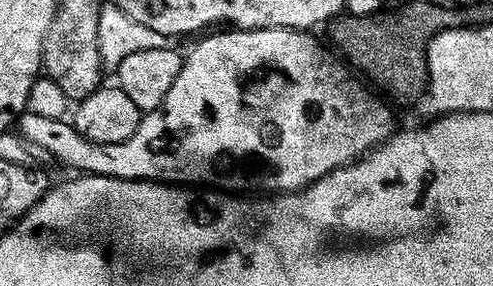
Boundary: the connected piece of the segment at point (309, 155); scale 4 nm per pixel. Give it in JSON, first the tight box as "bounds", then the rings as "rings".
{"bounds":[16,28,396,194],"rings":[[[251,28],[249,30],[218,30],[215,36],[202,40],[189,53],[185,53],[182,69],[172,82],[172,90],[164,94],[164,102],[156,106],[151,112],[145,113],[132,138],[124,138],[124,142],[92,142],[92,138],[84,138],[80,130],[74,128],[69,119],[61,120],[58,116],[45,116],[42,112],[27,110],[18,117],[16,131],[26,139],[39,153],[47,152],[58,164],[73,171],[88,176],[107,176],[108,178],[124,178],[125,180],[156,180],[163,184],[179,186],[213,186],[218,190],[225,190],[231,194],[285,194],[298,192],[312,182],[324,178],[337,168],[343,168],[353,160],[358,160],[379,144],[384,143],[396,131],[394,116],[390,113],[391,105],[385,99],[377,100],[375,93],[325,43],[318,44],[315,33],[310,30],[296,28]]]}

